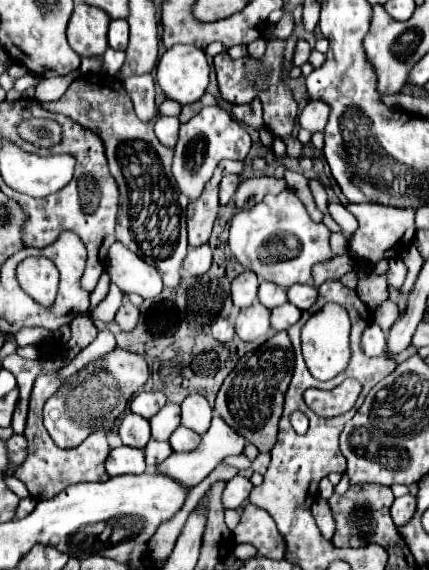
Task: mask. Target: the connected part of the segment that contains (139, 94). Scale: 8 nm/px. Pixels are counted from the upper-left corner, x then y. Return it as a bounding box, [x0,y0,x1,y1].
[123,75,157,121]

